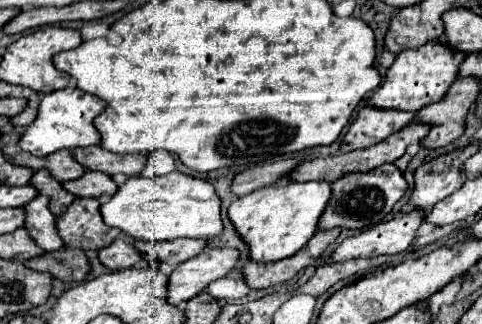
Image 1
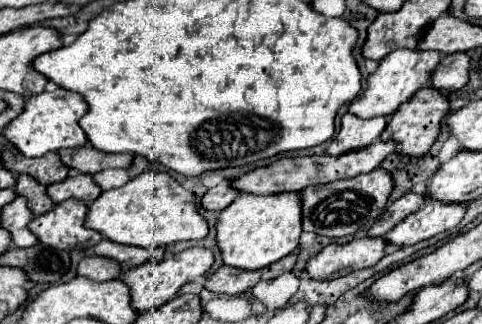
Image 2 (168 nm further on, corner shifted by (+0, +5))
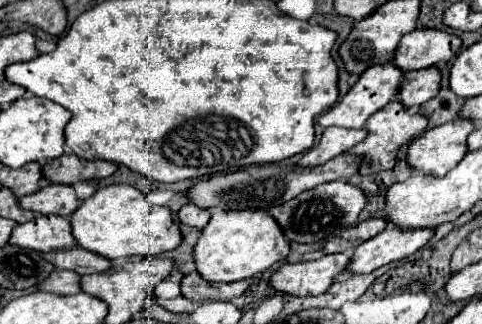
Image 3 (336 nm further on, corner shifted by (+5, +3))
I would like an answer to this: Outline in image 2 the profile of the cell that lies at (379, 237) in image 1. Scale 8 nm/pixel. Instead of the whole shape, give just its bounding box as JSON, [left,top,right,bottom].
[305,237,387,281]

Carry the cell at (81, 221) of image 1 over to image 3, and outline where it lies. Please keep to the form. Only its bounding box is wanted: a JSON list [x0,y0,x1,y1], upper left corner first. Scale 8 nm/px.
[10,215,76,253]

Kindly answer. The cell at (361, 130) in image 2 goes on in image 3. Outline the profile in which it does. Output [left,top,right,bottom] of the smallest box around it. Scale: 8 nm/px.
[302,127,366,167]

